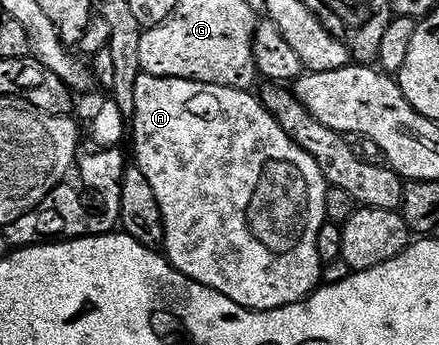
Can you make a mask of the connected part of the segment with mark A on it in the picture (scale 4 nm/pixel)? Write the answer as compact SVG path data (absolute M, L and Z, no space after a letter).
M142 73L135 84L135 116L131 121L131 142L133 150L137 153L135 164L147 176L151 189L155 191L155 200L159 200L159 208L163 212L165 225L164 257L168 258L178 272L227 296L227 300L235 300L248 310L278 310L308 298L314 290L318 289L323 278L323 263L319 256L317 241L319 232L325 221L325 191L327 183L319 164L315 164L313 157L299 144L291 140L287 132L271 116L260 97L254 96L249 90L236 90L230 86L216 86L192 82L182 78L156 78L150 74Z

